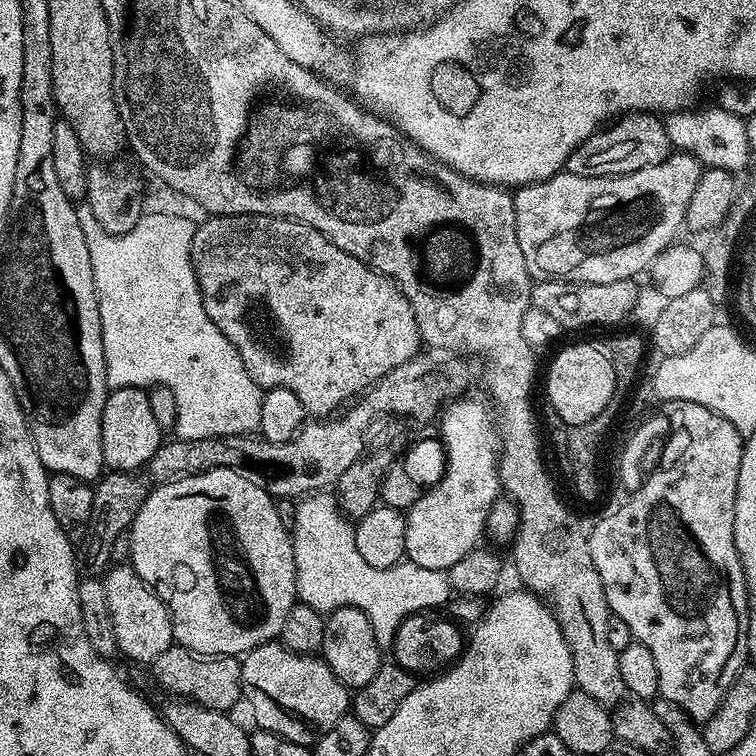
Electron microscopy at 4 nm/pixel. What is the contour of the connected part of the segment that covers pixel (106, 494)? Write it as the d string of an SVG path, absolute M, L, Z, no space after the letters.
M109 471L95 481L94 506L90 514L88 532L83 540L79 541L78 551L75 553L76 567L81 577L103 577L113 563L111 550L114 538L118 537L122 530L131 529L134 518L150 491L149 485L138 477L139 475L130 472Z

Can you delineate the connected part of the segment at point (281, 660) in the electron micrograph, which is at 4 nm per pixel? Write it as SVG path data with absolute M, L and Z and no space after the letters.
M280 642L258 646L240 660L240 690L246 704L248 700L252 707L257 729L273 732L295 744L315 745L321 734L333 728L350 712L349 689L332 673L330 666L319 655L300 655Z

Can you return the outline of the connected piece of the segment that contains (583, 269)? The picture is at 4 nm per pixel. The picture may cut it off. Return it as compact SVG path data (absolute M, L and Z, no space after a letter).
M673 151L666 158L666 162L658 162L658 166L646 166L642 170L634 170L625 176L603 176L602 178L586 178L578 174L570 174L561 170L555 176L546 178L537 184L525 184L523 188L515 189L512 201L514 202L514 226L518 230L518 246L522 249L522 258L526 258L526 270L533 281L563 280L573 284L601 284L602 282L618 282L639 277L639 272L649 267L652 259L668 245L677 239L676 231L684 228L686 206L690 206L690 198L694 194L694 186L698 182L702 165L689 152Z

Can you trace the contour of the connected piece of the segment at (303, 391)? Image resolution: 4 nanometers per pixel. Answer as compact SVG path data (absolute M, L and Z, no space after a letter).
M209 215L208 220L200 220L196 226L194 234L194 242L192 243L192 265L196 271L196 281L200 287L202 294L202 302L206 314L210 314L210 322L214 322L214 326L218 326L218 330L222 330L222 334L226 334L226 338L230 338L230 342L234 346L234 350L238 350L238 358L242 358L242 366L246 366L246 374L250 374L250 378L254 378L254 382L262 390L269 388L285 388L286 390L294 390L294 394L298 394L298 399L301 400L305 413L312 418L328 418L337 410L343 409L353 398L360 396L361 393L367 391L376 381L383 378L388 371L394 370L396 366L401 366L402 363L411 359L413 355L419 352L422 348L420 339L420 331L418 330L418 322L414 318L414 310L410 306L410 302L402 294L402 290L388 276L384 276L380 272L375 272L368 264L364 264L358 258L354 258L350 254L346 254L346 250L338 250L338 246L334 246L334 242L327 240L324 235L318 230L314 230L310 226L306 226L297 220L286 220L282 216L213 216Z

